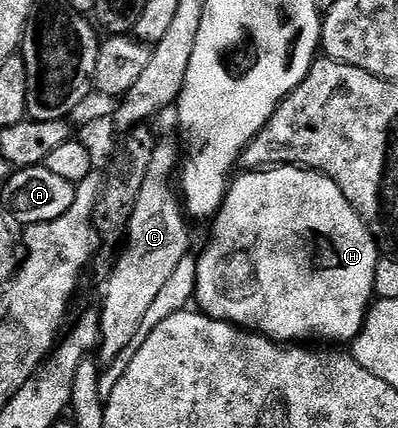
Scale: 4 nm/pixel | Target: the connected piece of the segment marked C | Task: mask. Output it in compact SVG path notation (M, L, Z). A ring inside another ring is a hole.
M166 142L159 143L158 147L154 149L154 154L152 156L152 162L148 166L148 174L144 178L144 186L140 190L140 198L136 202L136 206L134 207L134 213L132 214L132 218L130 219L130 227L128 229L128 243L121 249L120 255L117 257L114 271L110 274L110 279L105 281L104 288L106 288L106 316L104 312L104 324L107 329L110 328L115 332L118 336L123 336L123 338L131 337L134 332L137 330L137 327L140 326L140 322L145 321L145 316L148 314L148 310L151 309L152 302L155 301L157 297L159 297L160 290L163 289L165 285L168 283L168 278L172 277L172 274L176 271L176 266L179 266L181 260L185 258L186 254L191 251L192 246L190 246L190 228L186 225L186 216L187 213L184 211L182 213L182 208L178 205L178 200L174 197L174 188L170 185L170 175L177 173L180 168L180 156L178 160L178 148L174 144L166 144Z

